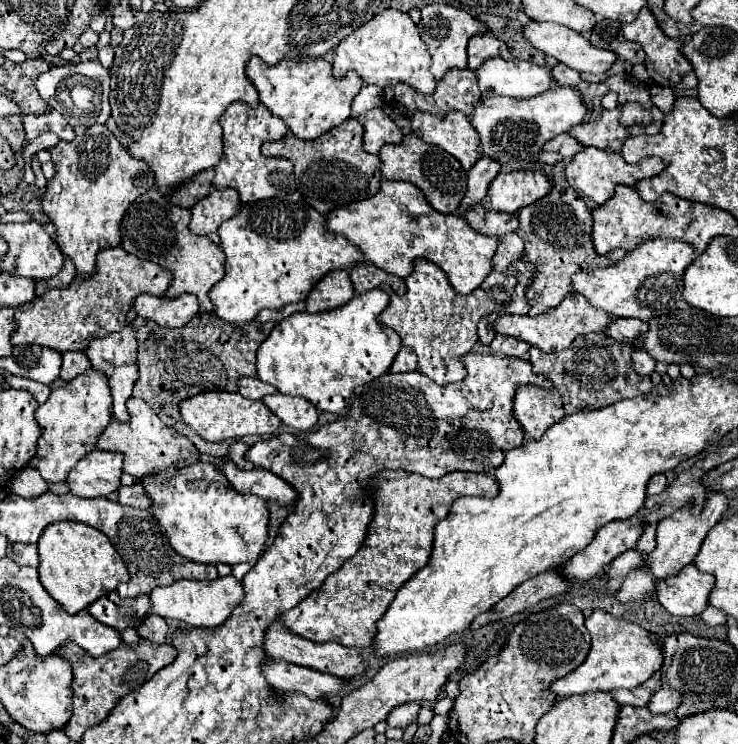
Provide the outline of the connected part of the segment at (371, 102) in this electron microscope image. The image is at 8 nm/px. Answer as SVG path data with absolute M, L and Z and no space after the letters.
M364 84L362 90L360 90L360 94L358 94L358 96L354 98L354 102L352 102L352 116L358 116L360 112L370 110L370 108L378 108L378 106L384 106L382 88Z

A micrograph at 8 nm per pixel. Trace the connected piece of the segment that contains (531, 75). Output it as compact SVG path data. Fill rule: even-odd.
M490 58L476 72L482 98L510 96L510 98L534 98L552 86L552 74L546 66L538 66L526 60L502 60Z

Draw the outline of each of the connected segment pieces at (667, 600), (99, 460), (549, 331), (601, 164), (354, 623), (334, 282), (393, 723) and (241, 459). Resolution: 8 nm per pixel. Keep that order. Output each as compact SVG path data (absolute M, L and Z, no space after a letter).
M688 564L676 576L658 582L658 602L674 616L698 616L708 606L712 588L714 578Z
M96 450L94 454L88 454L68 474L70 492L76 496L82 494L108 496L116 492L120 486L122 462L124 462L124 454L116 454L116 452Z
M570 292L562 304L546 314L540 314L540 316L500 316L496 322L494 322L494 330L498 334L508 334L508 336L514 336L514 338L520 338L524 340L526 344L530 346L536 346L540 348L542 352L560 352L560 350L566 350L578 336L586 336L590 332L604 332L608 328L608 324L612 322L614 318L608 316L606 312L600 312L600 310L594 310L590 306L590 302L578 294L578 292Z
M584 148L580 154L576 154L572 158L572 162L566 166L566 180L568 184L584 194L588 200L592 200L596 206L602 206L606 204L612 196L614 196L614 190L616 186L624 184L624 186L636 186L640 180L644 178L652 178L652 176L658 176L662 170L666 168L666 164L658 158L658 156L652 156L652 158L644 158L644 162L638 162L634 166L626 164L624 158L620 154L614 154L610 150L598 150L598 148Z
M390 470L382 472L374 478L374 502L376 512L370 522L368 536L364 544L360 546L360 552L344 562L344 570L336 572L344 578L344 594L326 594L322 588L318 594L310 594L304 598L296 608L282 614L282 624L292 630L294 634L312 640L312 642L336 642L342 646L356 646L356 648L370 648L376 636L376 622L382 618L382 614L392 604L398 588L410 580L418 570L422 570L428 564L428 558L432 554L432 542L434 542L434 526L444 520L452 508L452 502L460 496L494 496L498 494L498 482L490 474L474 474L474 472L450 472L442 478L430 480L418 474L402 472L402 470Z
M336 270L326 274L318 286L306 298L306 312L326 312L346 304L354 296L354 286L350 282L350 274L344 270Z
M410 702L410 704L402 704L398 708L394 708L386 722L390 728L406 728L408 724L412 724L418 716L418 710L420 710L420 704L418 702Z
M238 440L236 444L230 446L228 458L230 458L232 462L236 462L238 468L244 468L244 466L246 466L246 452L248 452L248 444L244 444L242 440Z

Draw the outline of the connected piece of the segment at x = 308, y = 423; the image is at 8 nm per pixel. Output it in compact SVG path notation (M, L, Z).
M276 392L274 396L266 396L262 400L284 424L292 426L294 430L310 430L318 422L318 410L306 398L284 396Z

